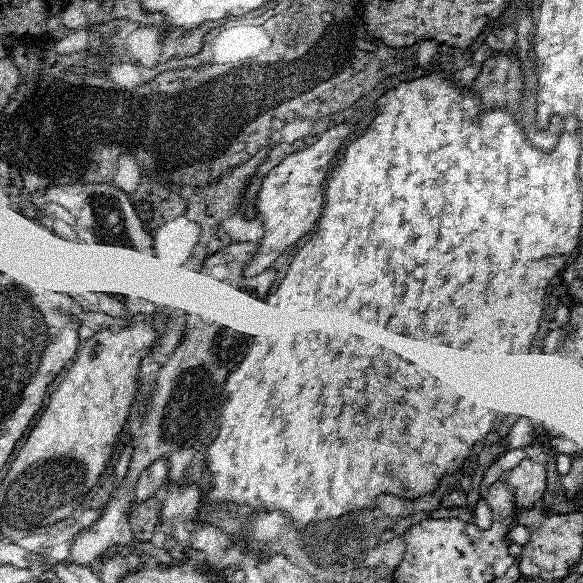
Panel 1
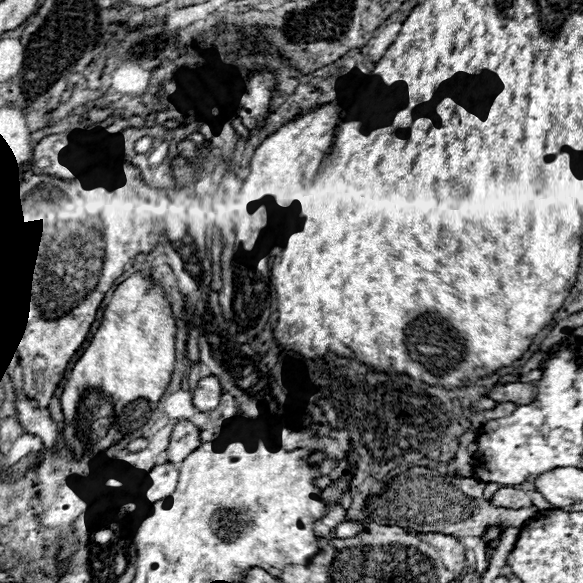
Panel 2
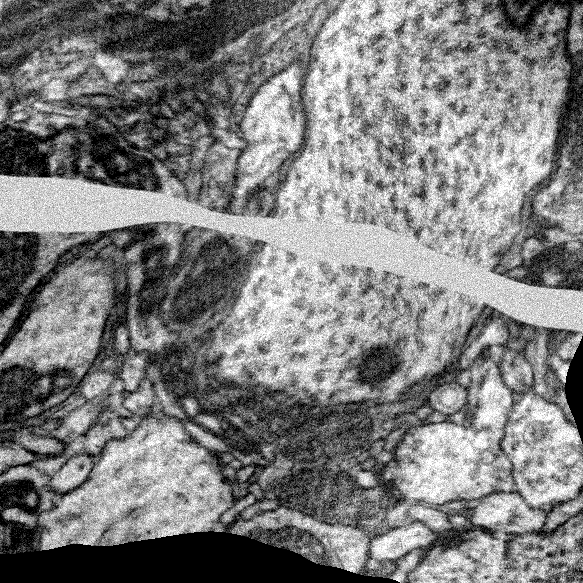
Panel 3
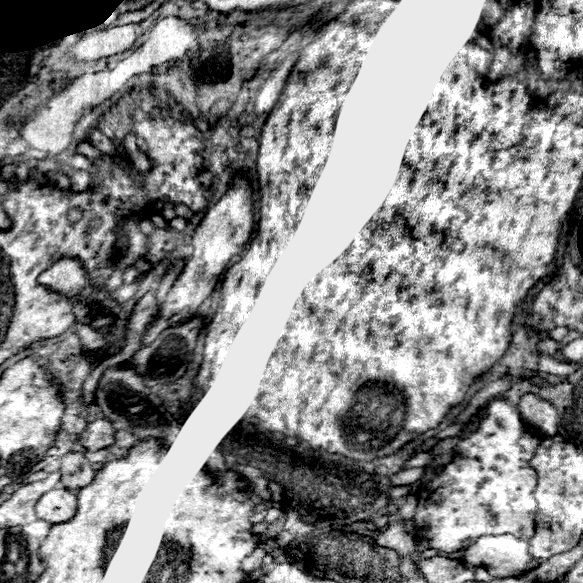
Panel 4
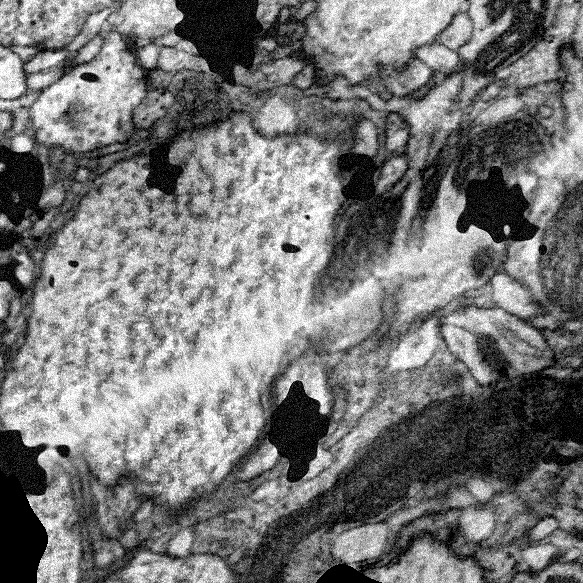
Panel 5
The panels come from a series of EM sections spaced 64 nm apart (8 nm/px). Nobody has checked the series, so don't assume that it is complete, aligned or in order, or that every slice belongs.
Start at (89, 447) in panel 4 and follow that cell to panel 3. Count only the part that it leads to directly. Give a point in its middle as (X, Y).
(133, 372)

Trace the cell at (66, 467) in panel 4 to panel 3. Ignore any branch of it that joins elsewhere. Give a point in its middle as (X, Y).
(109, 425)

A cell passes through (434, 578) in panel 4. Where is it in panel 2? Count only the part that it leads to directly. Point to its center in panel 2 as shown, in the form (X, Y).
(505, 497)

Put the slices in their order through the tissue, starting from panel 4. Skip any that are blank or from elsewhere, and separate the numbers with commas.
4, 2, 3, 1, 5

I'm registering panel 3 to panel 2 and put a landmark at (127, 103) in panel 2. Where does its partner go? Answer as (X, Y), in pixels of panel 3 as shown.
(103, 76)

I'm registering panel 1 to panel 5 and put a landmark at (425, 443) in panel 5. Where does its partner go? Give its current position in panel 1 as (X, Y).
(179, 141)

